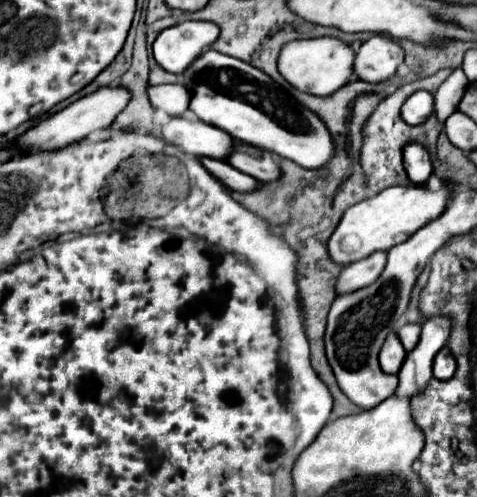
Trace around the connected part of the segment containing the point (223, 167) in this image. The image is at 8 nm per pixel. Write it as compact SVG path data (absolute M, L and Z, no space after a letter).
M198 157L198 161L206 167L208 173L212 173L220 183L224 183L232 191L248 193L248 191L254 191L258 187L258 183L252 177L248 177L246 173L240 173L238 169L234 169L226 161L212 161L208 157Z

